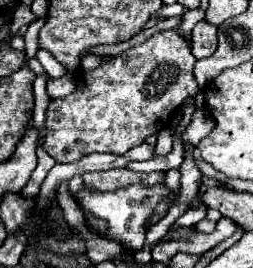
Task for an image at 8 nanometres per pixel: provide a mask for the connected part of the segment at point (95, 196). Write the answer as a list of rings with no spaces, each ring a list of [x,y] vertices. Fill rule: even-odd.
[[[133,184],[133,186],[127,186],[127,188],[121,188],[117,192],[89,192],[89,190],[81,190],[77,194],[77,202],[79,206],[89,212],[89,214],[95,214],[103,220],[107,220],[109,224],[109,230],[107,230],[107,236],[121,242],[125,248],[129,250],[141,250],[143,248],[143,242],[145,242],[145,222],[147,218],[153,214],[153,208],[155,204],[159,202],[159,198],[163,196],[169,196],[169,204],[173,204],[175,200],[175,194],[169,194],[169,190],[165,188],[165,184],[157,184],[155,188],[145,188],[141,184]],[[143,198],[149,198],[149,204],[141,204]]]

